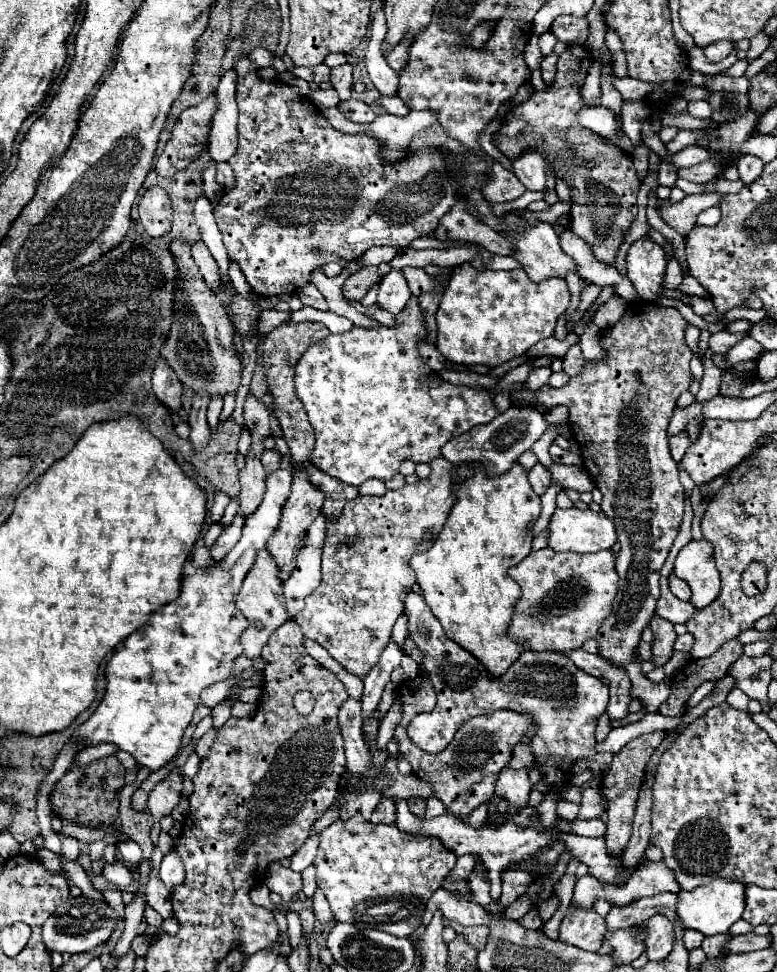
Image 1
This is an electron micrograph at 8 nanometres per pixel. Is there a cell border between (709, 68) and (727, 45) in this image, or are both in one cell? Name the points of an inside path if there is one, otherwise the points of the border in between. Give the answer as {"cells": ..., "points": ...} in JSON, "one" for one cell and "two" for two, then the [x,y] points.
{"cells":"two","points":[[703,48],[705,56],[712,63],[718,63],[726,59],[729,56],[729,54],[731,54],[733,49],[738,48]]}

